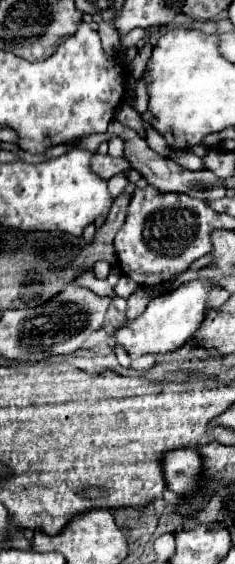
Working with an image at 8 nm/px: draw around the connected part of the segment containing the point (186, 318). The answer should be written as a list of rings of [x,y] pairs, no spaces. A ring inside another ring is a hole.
[[[196,280],[178,290],[152,298],[138,318],[126,320],[120,328],[114,330],[114,344],[122,346],[130,358],[138,358],[144,354],[164,354],[180,348],[202,324],[204,312],[208,308],[206,298],[212,288],[216,288],[216,282]]]

